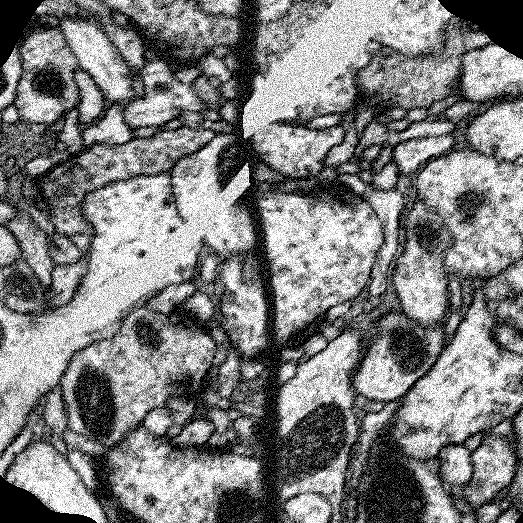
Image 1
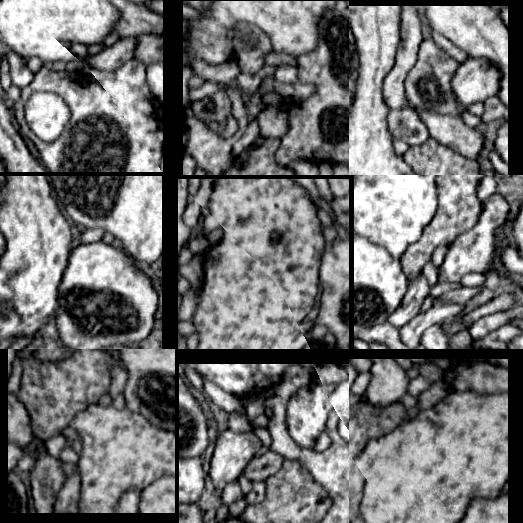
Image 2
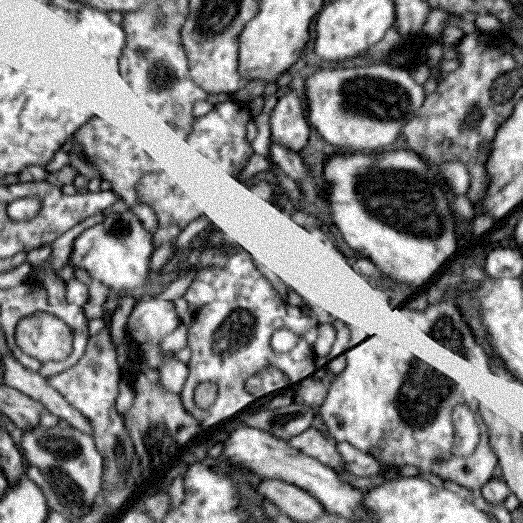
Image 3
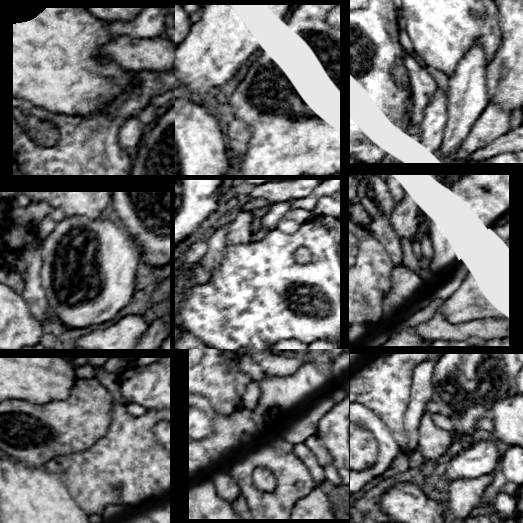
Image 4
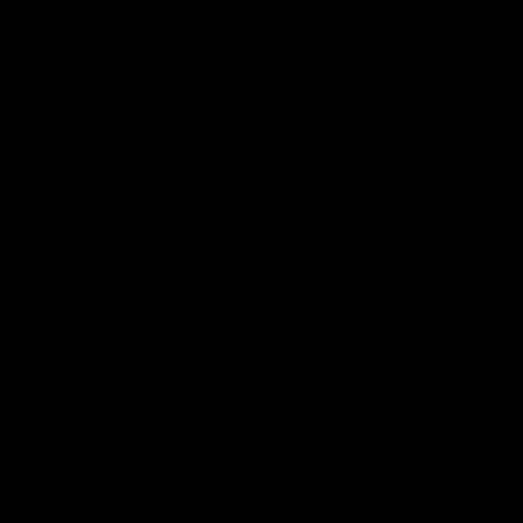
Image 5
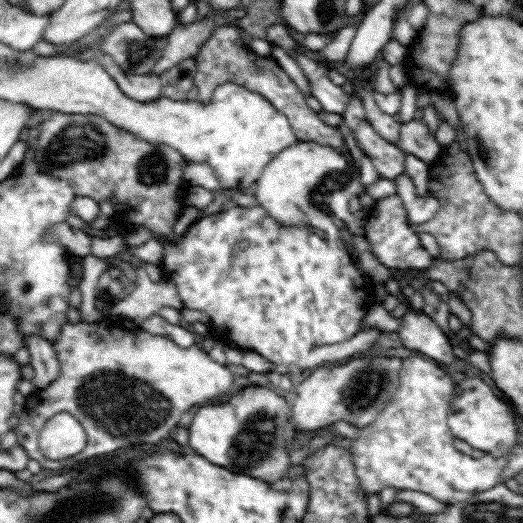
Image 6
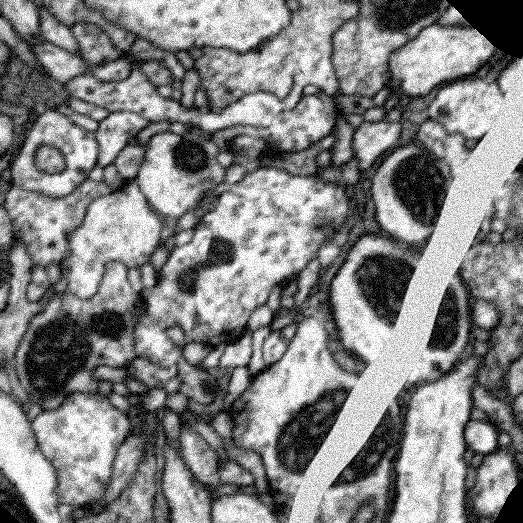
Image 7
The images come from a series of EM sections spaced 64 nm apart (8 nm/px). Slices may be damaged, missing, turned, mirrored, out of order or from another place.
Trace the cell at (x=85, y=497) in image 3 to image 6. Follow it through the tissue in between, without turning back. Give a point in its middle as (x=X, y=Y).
(x=135, y=52)

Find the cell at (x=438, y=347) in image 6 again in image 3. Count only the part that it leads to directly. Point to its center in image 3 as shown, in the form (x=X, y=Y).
(x=287, y=126)

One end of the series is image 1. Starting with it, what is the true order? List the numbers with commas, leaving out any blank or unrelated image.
1, 6, 2, 7, 4, 3

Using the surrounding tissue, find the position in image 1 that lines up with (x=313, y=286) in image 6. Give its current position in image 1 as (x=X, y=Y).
(x=285, y=228)

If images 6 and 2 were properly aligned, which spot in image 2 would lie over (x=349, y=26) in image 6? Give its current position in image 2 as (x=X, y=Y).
(x=522, y=276)

